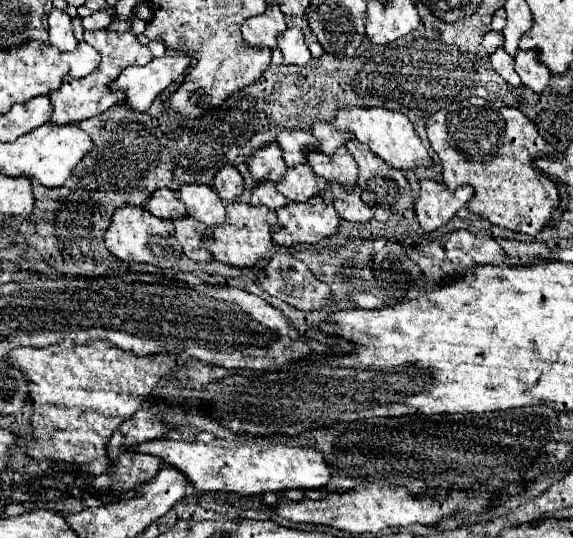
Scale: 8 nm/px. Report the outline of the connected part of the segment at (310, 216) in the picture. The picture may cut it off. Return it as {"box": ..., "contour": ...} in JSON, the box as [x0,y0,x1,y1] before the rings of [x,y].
{"box":[273,197,339,247],"contour":[[[321,197],[311,199],[309,203],[287,203],[283,209],[277,209],[277,217],[281,223],[281,229],[277,235],[273,235],[273,241],[283,247],[299,245],[299,243],[317,243],[323,239],[329,239],[339,229],[339,215],[333,209],[333,205],[325,203]]]}

